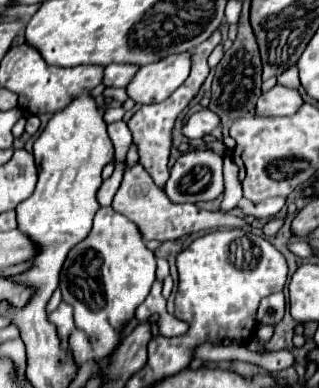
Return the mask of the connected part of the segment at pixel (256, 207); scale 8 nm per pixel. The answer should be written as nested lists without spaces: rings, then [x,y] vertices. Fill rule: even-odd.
[[[241,197],[241,201],[237,203],[237,209],[243,211],[245,215],[253,215],[253,217],[261,217],[261,219],[269,219],[275,217],[281,207],[285,205],[285,197],[273,197],[273,199],[265,199],[261,203],[249,203],[249,199]]]

